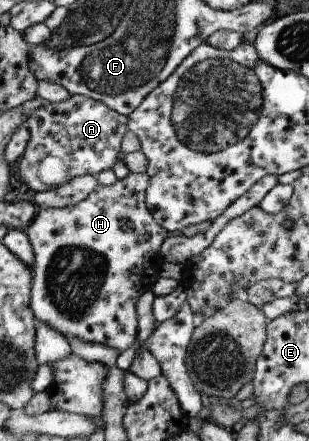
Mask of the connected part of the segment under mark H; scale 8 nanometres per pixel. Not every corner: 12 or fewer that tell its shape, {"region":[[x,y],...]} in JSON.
{"region":[[147,173],[40,209],[32,309],[119,353],[169,233]]}

